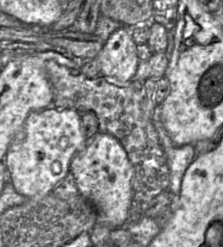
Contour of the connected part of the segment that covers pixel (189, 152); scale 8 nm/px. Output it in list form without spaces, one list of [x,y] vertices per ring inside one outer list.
[[[156,105],[152,122],[158,133],[169,167],[168,191],[173,196],[176,195],[177,198],[181,192],[183,176],[196,157],[195,146],[192,144],[177,146],[173,143],[161,121],[160,106]]]

